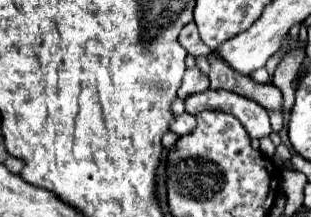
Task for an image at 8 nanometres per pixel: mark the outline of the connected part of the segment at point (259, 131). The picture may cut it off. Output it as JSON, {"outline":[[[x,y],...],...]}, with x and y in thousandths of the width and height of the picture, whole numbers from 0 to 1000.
{"outline":[[[669,410],[656,429],[624,429],[598,447],[592,484],[598,484],[598,512],[617,530],[643,521],[650,502],[714,502],[727,521],[746,521],[791,585],[797,622],[817,641],[842,641],[868,622],[862,512],[842,484],[778,438],[759,438],[720,410],[701,410],[701,419]]]}

